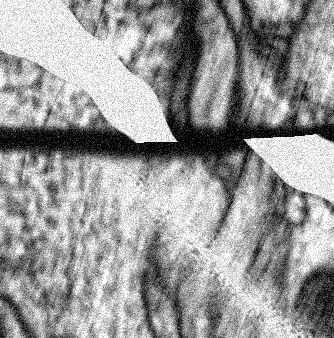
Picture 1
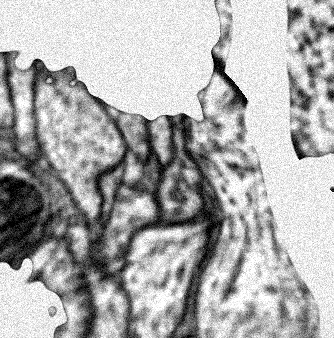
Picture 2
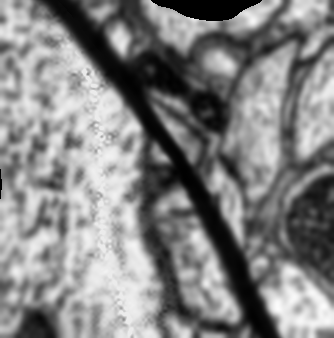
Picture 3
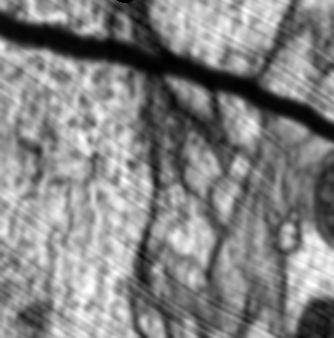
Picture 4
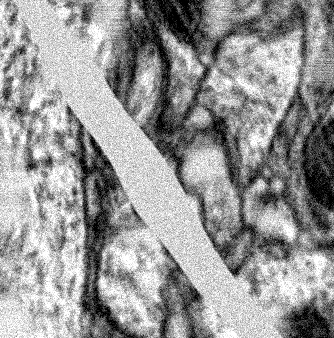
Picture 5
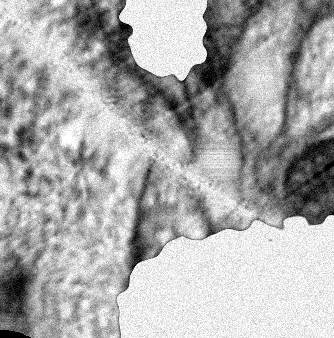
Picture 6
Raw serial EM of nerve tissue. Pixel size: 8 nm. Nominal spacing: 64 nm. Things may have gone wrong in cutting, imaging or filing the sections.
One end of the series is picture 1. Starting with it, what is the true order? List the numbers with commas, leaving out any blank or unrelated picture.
1, 4, 6, 3, 2, 5

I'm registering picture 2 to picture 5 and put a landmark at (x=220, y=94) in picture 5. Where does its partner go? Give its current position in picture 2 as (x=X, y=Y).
(x=113, y=153)

